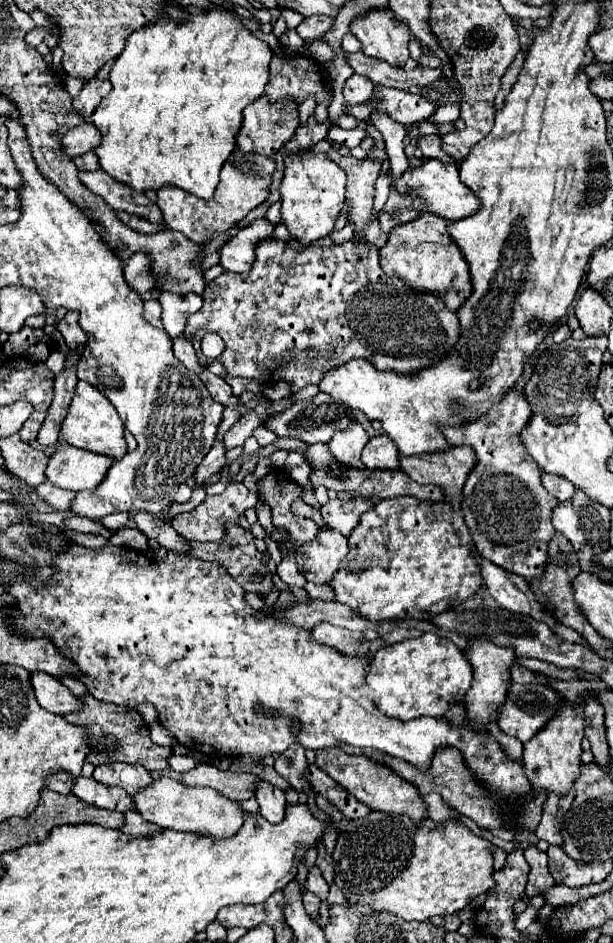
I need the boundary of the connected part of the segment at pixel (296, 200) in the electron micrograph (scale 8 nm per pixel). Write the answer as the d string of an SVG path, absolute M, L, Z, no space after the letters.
M325 153L303 155L303 159L287 159L287 171L281 183L281 217L293 239L303 247L327 237L335 229L335 221L345 201L345 171L339 169Z

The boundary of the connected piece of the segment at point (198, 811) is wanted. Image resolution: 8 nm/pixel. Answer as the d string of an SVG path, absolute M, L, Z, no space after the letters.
M159 777L149 787L143 787L135 795L131 795L135 809L143 815L143 819L175 831L191 831L213 837L231 837L243 825L243 811L237 801L231 801L219 795L209 787L187 787L171 777Z

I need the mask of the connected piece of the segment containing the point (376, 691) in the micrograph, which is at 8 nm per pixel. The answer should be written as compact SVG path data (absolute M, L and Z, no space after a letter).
M423 633L421 637L385 645L375 651L367 665L365 683L381 713L401 721L413 721L425 715L443 717L453 701L463 701L463 695L471 687L471 679L471 665L455 643L433 633Z

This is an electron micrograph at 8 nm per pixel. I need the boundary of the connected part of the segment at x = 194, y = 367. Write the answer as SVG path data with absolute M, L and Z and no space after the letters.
M185 337L173 339L173 353L175 353L175 357L177 357L177 359L179 359L179 361L189 369L189 371L201 375L203 367L199 365L197 355L195 355L195 349L191 347L191 343L189 343Z

